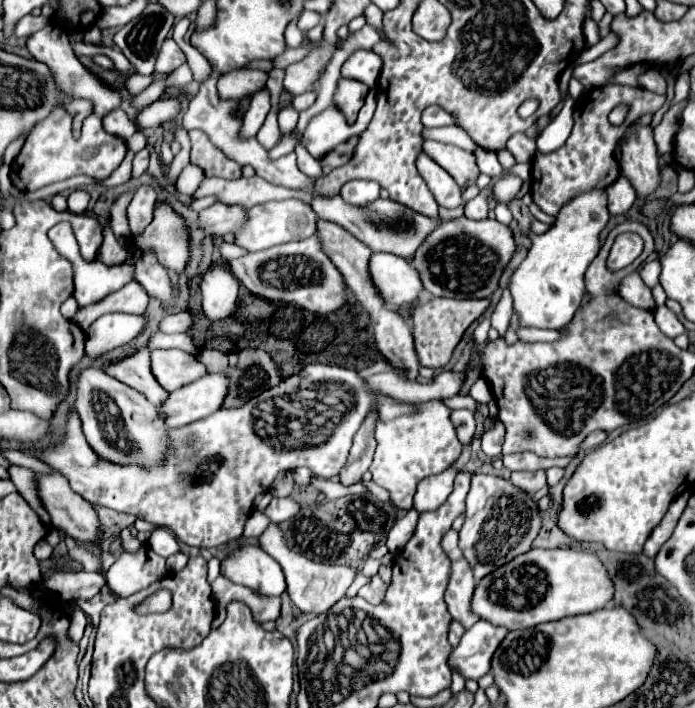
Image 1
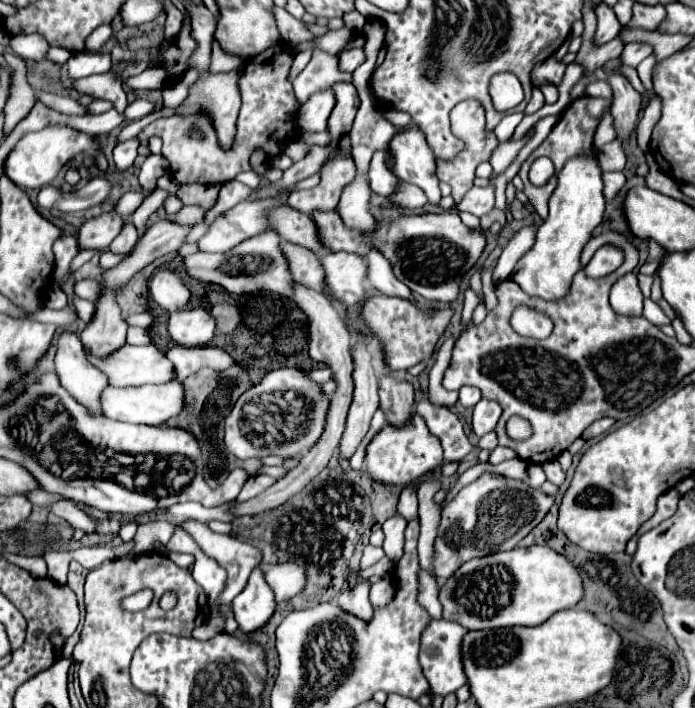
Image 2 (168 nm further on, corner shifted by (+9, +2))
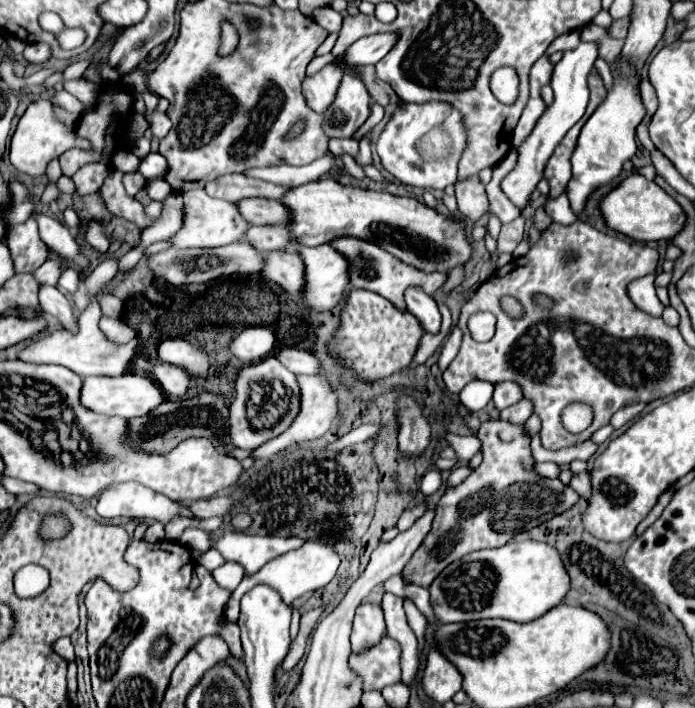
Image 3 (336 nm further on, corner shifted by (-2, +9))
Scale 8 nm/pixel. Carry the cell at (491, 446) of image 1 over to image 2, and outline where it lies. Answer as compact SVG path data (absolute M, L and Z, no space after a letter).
M481 398L475 408L473 408L473 432L481 438L483 434L491 432L497 424L501 416L501 406L499 402L493 402L493 400L485 400Z

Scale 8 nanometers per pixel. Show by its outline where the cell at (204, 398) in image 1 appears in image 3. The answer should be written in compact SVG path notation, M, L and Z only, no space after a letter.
M120 375L120 377L84 377L82 385L82 403L84 407L104 413L104 415L120 415L126 419L144 417L150 411L154 411L160 403L166 401L164 391L158 383L148 379L146 375Z

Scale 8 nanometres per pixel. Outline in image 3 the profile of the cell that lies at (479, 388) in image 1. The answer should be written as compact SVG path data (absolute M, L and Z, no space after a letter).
M470 381L462 391L460 391L460 401L464 407L468 407L470 411L480 411L482 407L486 407L486 403L492 399L492 391L494 385L488 381Z

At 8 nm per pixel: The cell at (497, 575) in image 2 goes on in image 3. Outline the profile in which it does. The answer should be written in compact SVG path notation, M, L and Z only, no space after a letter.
M512 541L498 549L480 549L470 555L464 555L456 563L448 565L440 577L430 585L430 599L440 623L466 623L476 619L502 617L510 621L534 621L548 613L552 607L560 605L570 591L570 575L562 563L562 557L556 547L542 541Z

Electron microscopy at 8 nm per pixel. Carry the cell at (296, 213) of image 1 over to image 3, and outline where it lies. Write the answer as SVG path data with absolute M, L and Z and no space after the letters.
M192 189L182 195L184 195L186 221L182 229L170 239L174 247L220 247L220 245L228 245L244 239L246 231L250 229L250 223L242 217L236 203L212 199L206 195L204 189Z

